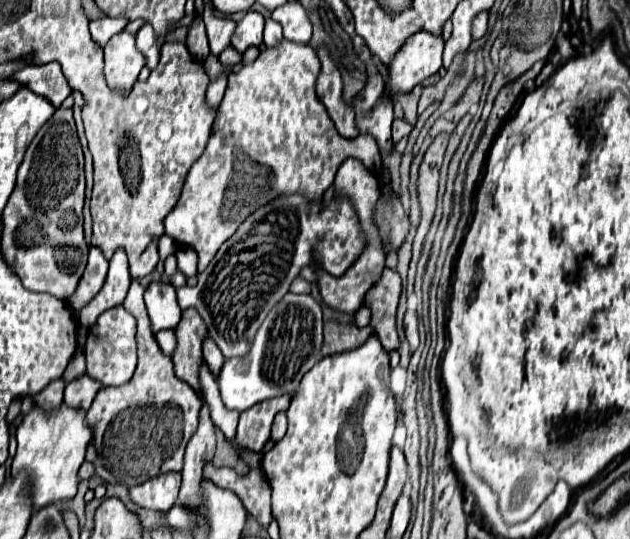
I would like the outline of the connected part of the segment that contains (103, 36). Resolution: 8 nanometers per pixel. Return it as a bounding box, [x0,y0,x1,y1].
[90,17,128,45]

